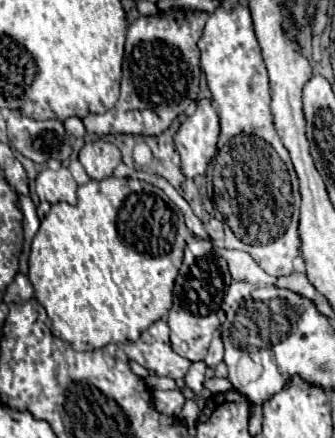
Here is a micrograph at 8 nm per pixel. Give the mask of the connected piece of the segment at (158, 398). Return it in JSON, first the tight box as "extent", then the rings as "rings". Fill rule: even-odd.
{"extent":[153,389,185,415],"rings":[[[179,389],[175,391],[153,391],[153,403],[155,403],[155,409],[159,413],[165,413],[165,415],[179,415],[181,413],[181,407],[185,405],[185,397]]]}

